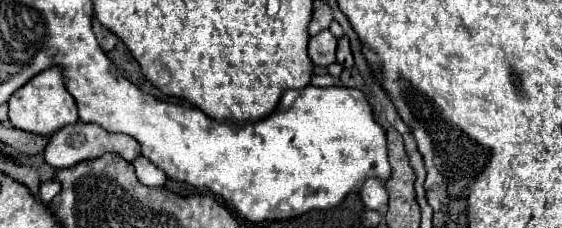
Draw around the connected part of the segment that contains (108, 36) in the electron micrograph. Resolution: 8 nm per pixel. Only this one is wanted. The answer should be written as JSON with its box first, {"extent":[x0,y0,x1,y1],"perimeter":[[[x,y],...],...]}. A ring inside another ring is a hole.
{"extent":[92,19,118,51],"perimeter":[[[98,19],[92,21],[92,29],[94,29],[94,35],[96,35],[100,47],[102,47],[104,51],[112,51],[114,45],[118,43],[118,37],[116,37],[112,31],[108,31],[108,29],[98,21]]]}

